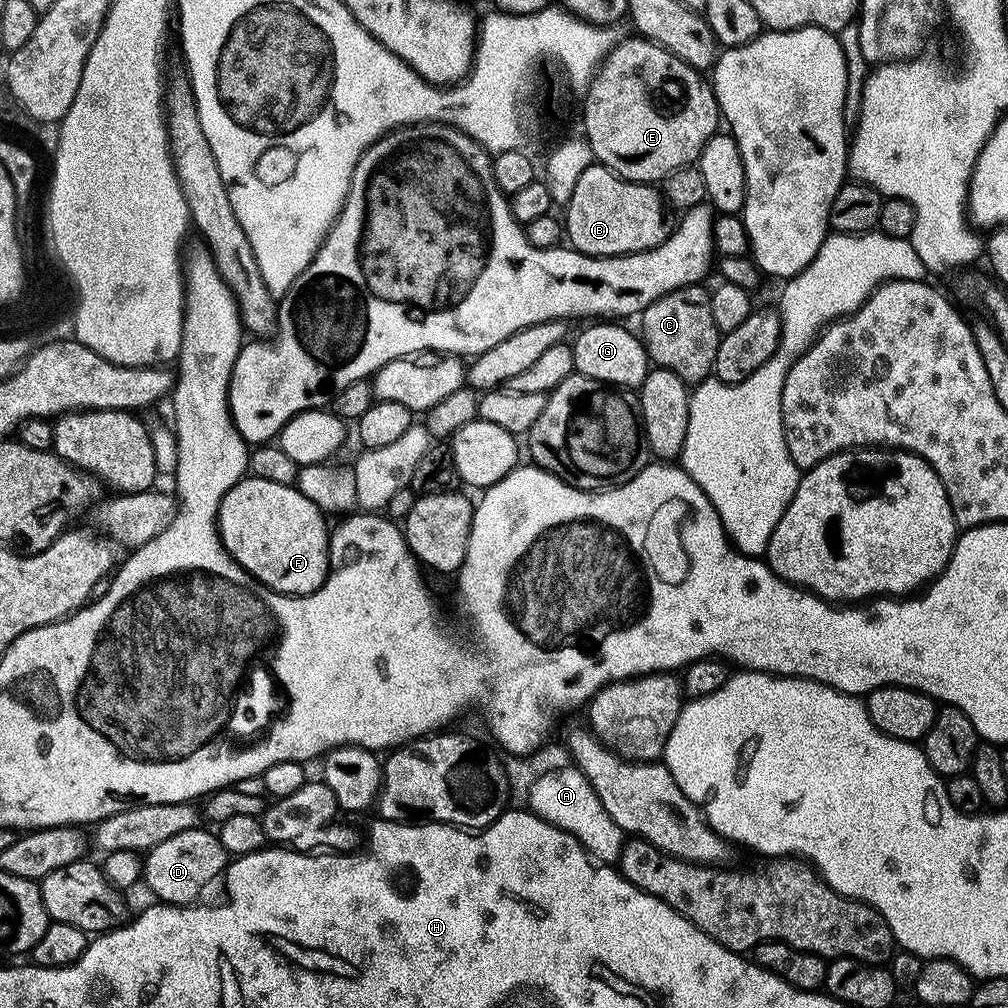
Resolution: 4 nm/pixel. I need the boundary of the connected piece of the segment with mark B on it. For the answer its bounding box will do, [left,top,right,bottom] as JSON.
[562,162,670,256]

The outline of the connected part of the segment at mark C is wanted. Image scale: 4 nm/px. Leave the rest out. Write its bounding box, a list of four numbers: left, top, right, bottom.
[639,284,722,382]

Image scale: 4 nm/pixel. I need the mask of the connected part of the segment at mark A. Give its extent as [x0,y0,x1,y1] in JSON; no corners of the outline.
[527,766,626,866]

